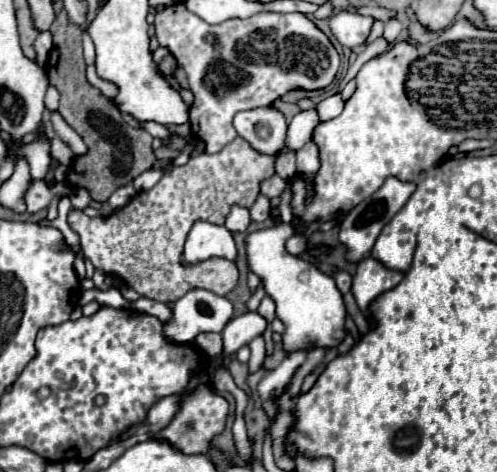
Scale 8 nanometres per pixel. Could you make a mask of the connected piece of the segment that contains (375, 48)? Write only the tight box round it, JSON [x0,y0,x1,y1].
[337,37,389,93]

